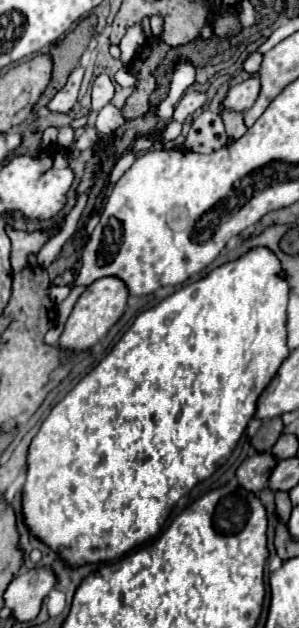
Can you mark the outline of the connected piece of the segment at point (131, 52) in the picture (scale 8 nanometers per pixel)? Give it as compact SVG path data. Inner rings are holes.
M134 24L126 34L124 34L124 38L120 40L120 50L122 50L122 62L130 62L134 56L136 56L136 52L144 46L144 42L146 42L146 36L144 36L144 28L142 28L142 24Z

